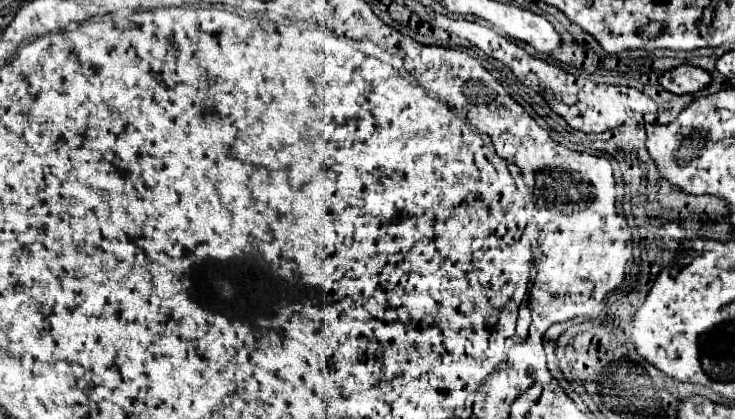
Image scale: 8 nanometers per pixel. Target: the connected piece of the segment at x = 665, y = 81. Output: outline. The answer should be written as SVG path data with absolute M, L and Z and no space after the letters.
M680 65L676 69L666 71L660 77L660 83L670 93L686 95L686 93L698 93L698 91L706 89L712 83L712 75L694 65Z

